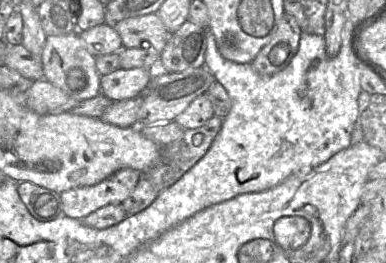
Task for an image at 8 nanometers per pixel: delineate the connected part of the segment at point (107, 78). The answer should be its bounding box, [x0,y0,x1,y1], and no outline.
[100,68,151,102]

